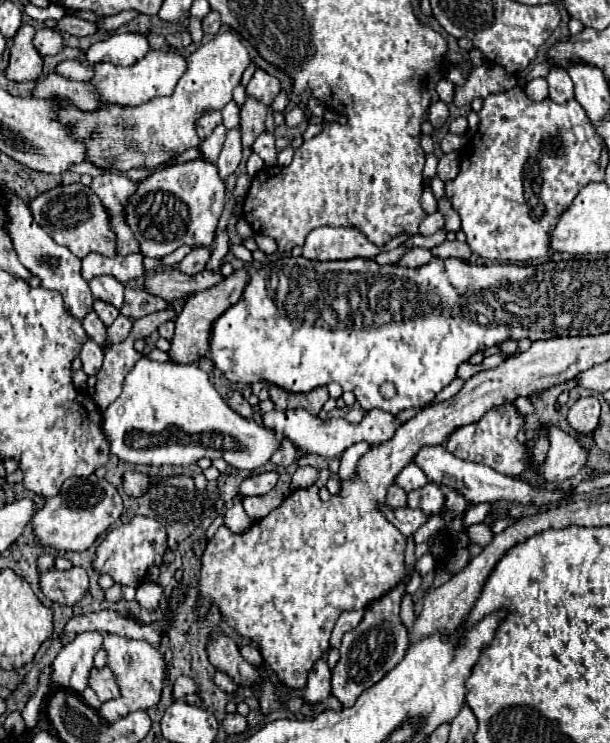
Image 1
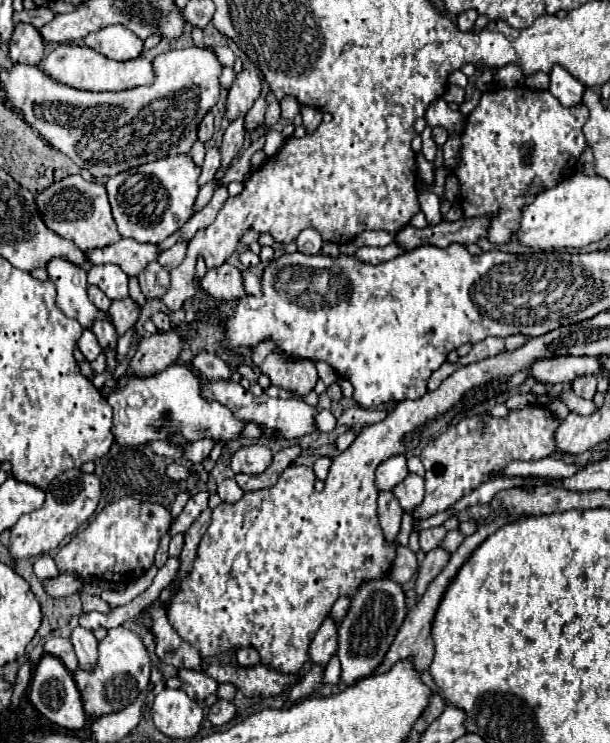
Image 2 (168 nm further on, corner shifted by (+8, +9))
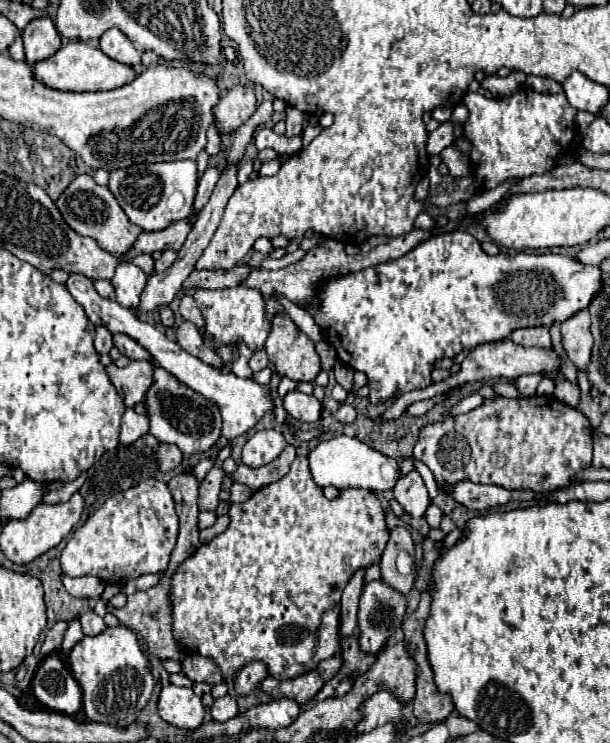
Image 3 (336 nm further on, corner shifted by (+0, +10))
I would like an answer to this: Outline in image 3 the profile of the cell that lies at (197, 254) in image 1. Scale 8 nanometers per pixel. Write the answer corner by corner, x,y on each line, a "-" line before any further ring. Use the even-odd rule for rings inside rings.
165,250
159,256
159,260
155,262
155,272
165,272
175,262
175,258
177,258
177,252
175,250

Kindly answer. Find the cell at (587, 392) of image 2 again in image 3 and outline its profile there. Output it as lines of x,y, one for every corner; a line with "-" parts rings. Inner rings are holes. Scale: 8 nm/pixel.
577,312
577,316
571,316
561,324
563,332
563,346
573,360
573,364
581,370
587,368
591,348
593,348
593,338
589,334
589,312

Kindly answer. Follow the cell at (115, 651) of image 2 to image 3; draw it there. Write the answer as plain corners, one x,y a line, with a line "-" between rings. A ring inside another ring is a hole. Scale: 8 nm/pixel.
127,626
105,628
97,636
83,636
83,640
71,648
67,664
81,686
83,712
89,722
127,724
137,720
155,686
149,660
137,642
137,636

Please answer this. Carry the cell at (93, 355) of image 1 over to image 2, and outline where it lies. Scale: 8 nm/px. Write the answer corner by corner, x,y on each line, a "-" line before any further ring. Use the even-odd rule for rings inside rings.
85,329
83,331
83,335
81,335
81,339
77,341
77,347
79,347
79,351
85,355
85,359
87,361
93,361
97,355
101,355
101,345
97,343
97,339
95,339
95,335
89,331
89,329

